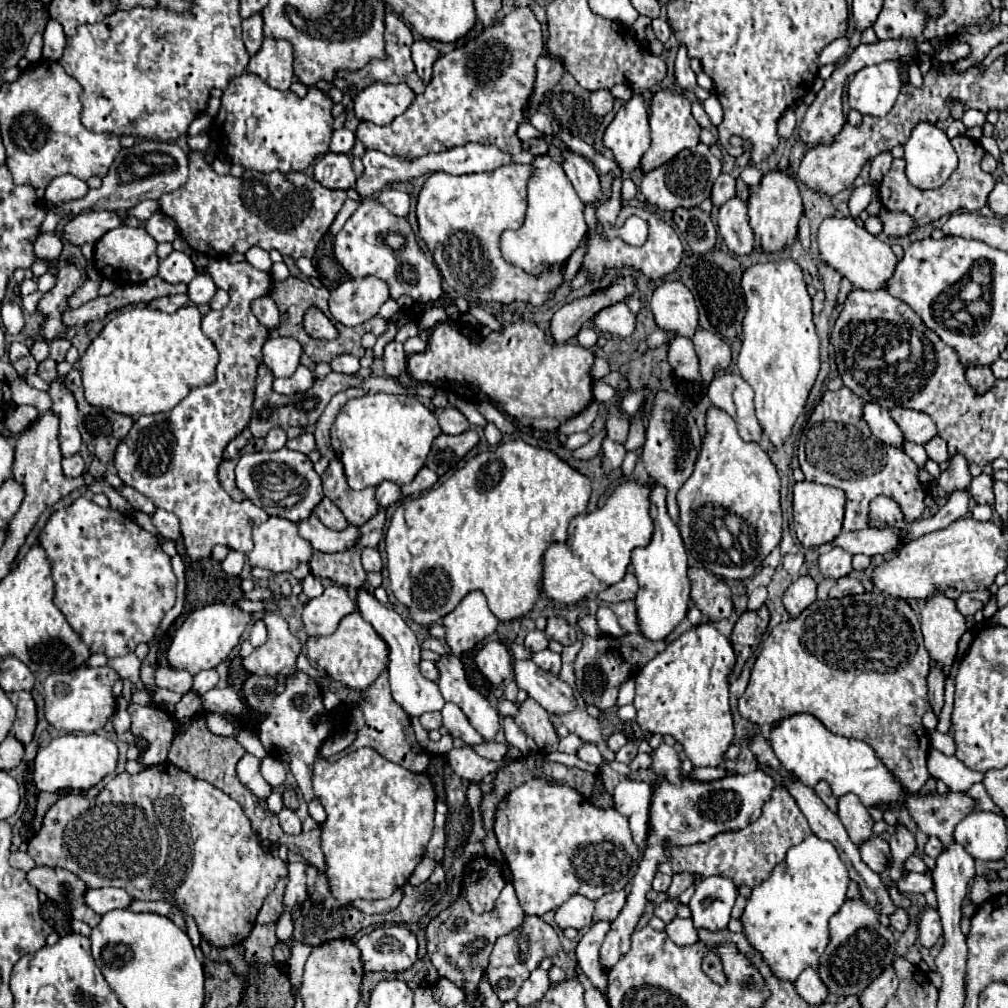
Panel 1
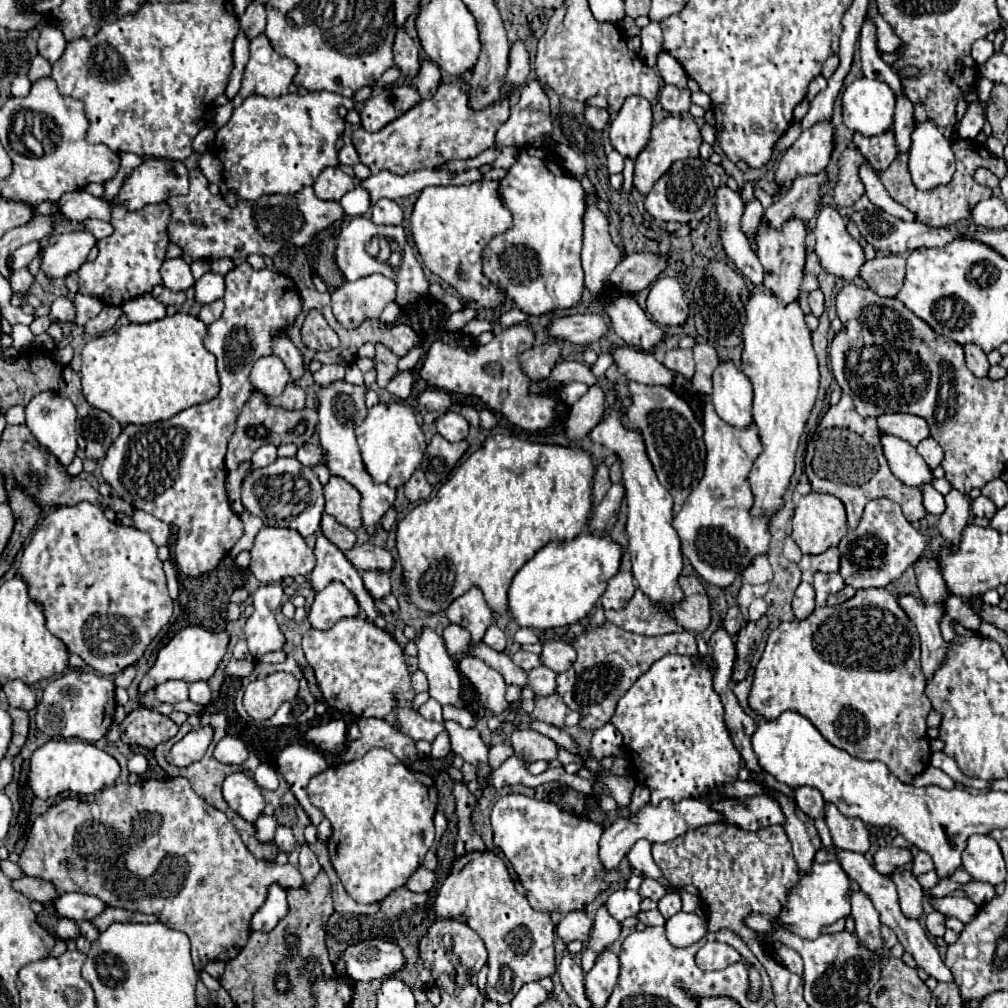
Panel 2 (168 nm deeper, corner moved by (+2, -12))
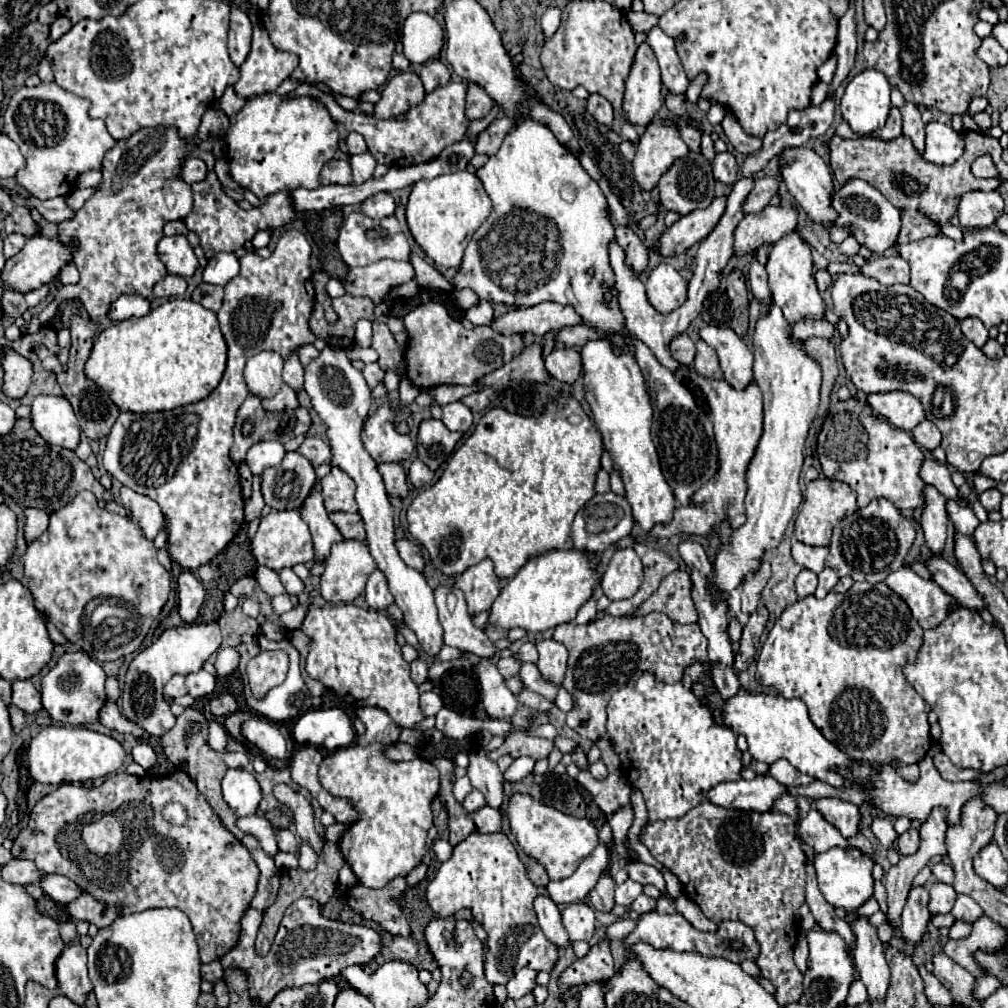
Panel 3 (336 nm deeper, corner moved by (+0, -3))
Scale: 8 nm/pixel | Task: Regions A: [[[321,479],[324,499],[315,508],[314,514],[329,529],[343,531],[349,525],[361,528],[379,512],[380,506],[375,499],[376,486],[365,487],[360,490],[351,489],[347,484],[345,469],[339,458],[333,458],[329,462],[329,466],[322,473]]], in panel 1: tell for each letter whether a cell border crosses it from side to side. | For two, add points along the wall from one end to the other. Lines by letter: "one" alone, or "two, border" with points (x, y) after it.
A: two, border (324, 497), (326, 496), (341, 511), (344, 518), (350, 524)

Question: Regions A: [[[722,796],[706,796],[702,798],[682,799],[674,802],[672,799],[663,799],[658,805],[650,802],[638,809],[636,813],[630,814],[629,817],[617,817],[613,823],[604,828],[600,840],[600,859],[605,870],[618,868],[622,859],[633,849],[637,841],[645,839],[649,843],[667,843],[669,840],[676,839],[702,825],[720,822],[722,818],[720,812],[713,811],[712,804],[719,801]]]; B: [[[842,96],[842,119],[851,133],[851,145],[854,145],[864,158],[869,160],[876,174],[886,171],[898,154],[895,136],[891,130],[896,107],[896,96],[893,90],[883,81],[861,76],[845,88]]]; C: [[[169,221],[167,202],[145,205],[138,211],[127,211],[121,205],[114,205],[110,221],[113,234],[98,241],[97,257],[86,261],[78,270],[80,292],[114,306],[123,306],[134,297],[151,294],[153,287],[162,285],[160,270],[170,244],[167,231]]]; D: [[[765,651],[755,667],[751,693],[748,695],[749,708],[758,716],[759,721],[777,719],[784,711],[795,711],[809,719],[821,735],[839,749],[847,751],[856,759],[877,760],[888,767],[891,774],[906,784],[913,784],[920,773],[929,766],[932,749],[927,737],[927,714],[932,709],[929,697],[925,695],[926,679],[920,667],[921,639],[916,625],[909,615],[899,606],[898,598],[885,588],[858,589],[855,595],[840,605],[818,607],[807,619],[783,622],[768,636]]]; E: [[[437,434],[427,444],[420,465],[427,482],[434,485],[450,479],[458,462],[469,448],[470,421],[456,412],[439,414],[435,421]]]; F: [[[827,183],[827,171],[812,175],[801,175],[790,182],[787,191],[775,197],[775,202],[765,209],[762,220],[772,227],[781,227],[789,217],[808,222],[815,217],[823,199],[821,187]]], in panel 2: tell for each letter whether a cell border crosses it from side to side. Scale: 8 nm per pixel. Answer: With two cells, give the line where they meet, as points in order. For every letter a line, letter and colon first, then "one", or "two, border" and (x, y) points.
A: one
B: two, border (890, 129), (873, 136), (867, 136), (856, 131), (851, 133)
C: one
D: one
E: two, border (437, 434), (451, 442), (468, 439)
F: one

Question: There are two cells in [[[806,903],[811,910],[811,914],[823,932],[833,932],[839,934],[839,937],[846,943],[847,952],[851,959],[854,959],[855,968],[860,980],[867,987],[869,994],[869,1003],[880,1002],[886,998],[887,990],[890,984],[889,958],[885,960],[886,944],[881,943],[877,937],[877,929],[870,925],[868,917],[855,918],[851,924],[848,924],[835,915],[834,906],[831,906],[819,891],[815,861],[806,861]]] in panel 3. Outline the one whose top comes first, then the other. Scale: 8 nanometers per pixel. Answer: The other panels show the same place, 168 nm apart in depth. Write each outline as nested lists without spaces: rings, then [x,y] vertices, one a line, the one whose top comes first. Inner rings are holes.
[[[809,860],[806,861],[806,903],[820,930],[839,934],[839,937],[846,943],[851,959],[854,959],[852,951],[856,943],[855,933],[852,933],[850,924],[837,918],[834,906],[831,906],[819,891],[815,861]]]
[[[868,917],[855,918],[850,924],[856,943],[854,964],[860,980],[867,987],[869,1003],[886,998],[890,984],[889,958],[885,960],[886,944],[877,937],[877,929],[870,925]]]

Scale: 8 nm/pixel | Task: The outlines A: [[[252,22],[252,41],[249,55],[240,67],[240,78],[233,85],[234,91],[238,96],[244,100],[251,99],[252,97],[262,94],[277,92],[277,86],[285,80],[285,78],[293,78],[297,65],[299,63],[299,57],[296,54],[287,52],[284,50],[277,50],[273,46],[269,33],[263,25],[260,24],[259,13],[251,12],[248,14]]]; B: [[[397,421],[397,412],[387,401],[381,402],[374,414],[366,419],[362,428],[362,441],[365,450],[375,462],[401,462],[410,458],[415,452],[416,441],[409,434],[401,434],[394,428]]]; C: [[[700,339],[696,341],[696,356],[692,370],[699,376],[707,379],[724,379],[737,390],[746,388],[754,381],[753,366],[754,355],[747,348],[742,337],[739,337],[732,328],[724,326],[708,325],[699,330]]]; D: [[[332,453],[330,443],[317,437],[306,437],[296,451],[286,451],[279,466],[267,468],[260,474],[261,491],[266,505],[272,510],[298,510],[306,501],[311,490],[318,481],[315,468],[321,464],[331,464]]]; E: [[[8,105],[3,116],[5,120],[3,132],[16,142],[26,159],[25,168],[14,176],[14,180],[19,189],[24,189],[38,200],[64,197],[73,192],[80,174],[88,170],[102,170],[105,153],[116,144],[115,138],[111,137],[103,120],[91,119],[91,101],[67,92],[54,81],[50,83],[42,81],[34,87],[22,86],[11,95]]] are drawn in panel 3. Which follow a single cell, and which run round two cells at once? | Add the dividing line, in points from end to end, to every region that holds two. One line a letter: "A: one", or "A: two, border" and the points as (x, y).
A: one
B: one
C: two, border (700, 339), (702, 338), (714, 350), (724, 378)
D: two, border (295, 451), (298, 451), (314, 469)
E: one

